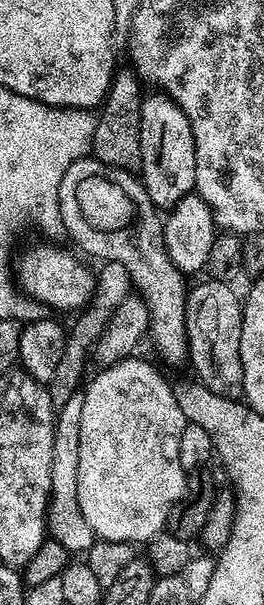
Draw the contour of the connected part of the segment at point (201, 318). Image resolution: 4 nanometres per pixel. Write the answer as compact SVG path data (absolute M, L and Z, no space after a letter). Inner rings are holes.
M205 280L191 289L186 306L186 326L190 329L189 363L194 364L197 381L225 398L241 399L245 388L242 367L241 332L243 299L228 282Z

